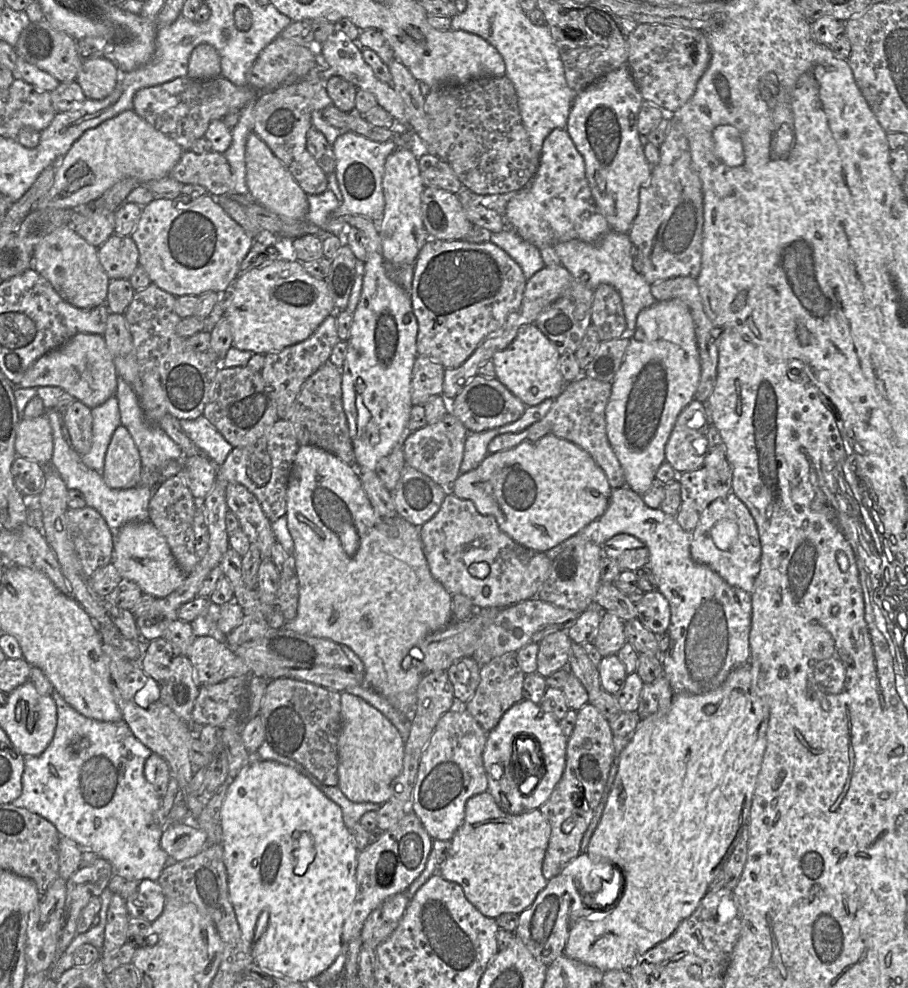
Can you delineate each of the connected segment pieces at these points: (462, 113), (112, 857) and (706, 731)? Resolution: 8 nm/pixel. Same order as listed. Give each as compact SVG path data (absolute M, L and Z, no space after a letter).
M506 76L433 87L425 97L424 109L433 132L433 143L427 144L426 152L449 164L465 188L480 196L504 194L523 189L534 178L541 153L534 151L530 143L522 123L516 90Z
M53 691L51 696L57 712L53 738L40 755L23 756L22 791L11 804L42 816L55 826L61 836L79 846L92 848L93 852L112 865L113 875L135 881L157 881L169 855L160 845L165 828L154 820L162 798L144 773L145 762L153 752L135 737L123 719L103 722L87 718L67 704L58 692Z
M742 665L733 670L726 681L715 690L704 694L673 694L672 704L665 714L652 715L639 721L629 742L615 758L618 771L601 819L586 850L593 861L609 862L618 871L620 878L618 899L612 906L598 907L589 916L576 920L572 924L563 952L566 957L593 966L602 972L629 970L645 952L668 938L678 925L694 912L701 899L709 891L709 885L717 873L723 871L724 864L740 841L743 829L748 824L755 783L766 747L768 722L769 708L766 701L755 693L749 665Z

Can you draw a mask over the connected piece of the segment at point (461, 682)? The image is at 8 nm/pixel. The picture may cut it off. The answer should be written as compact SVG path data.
M473 657L461 658L448 668L447 674L457 704L464 705L474 695L480 682L480 668Z

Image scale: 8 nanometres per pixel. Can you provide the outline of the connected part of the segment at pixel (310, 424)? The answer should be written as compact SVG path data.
M327 361L302 385L286 418L293 426L299 445L313 445L356 467L349 426L342 401L342 369Z

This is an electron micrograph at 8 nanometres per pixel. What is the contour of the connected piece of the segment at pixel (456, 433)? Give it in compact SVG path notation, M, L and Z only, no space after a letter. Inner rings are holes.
M447 413L435 423L407 433L403 443L405 464L418 470L437 483L446 495L453 494L454 484L460 475L468 430L453 414Z

